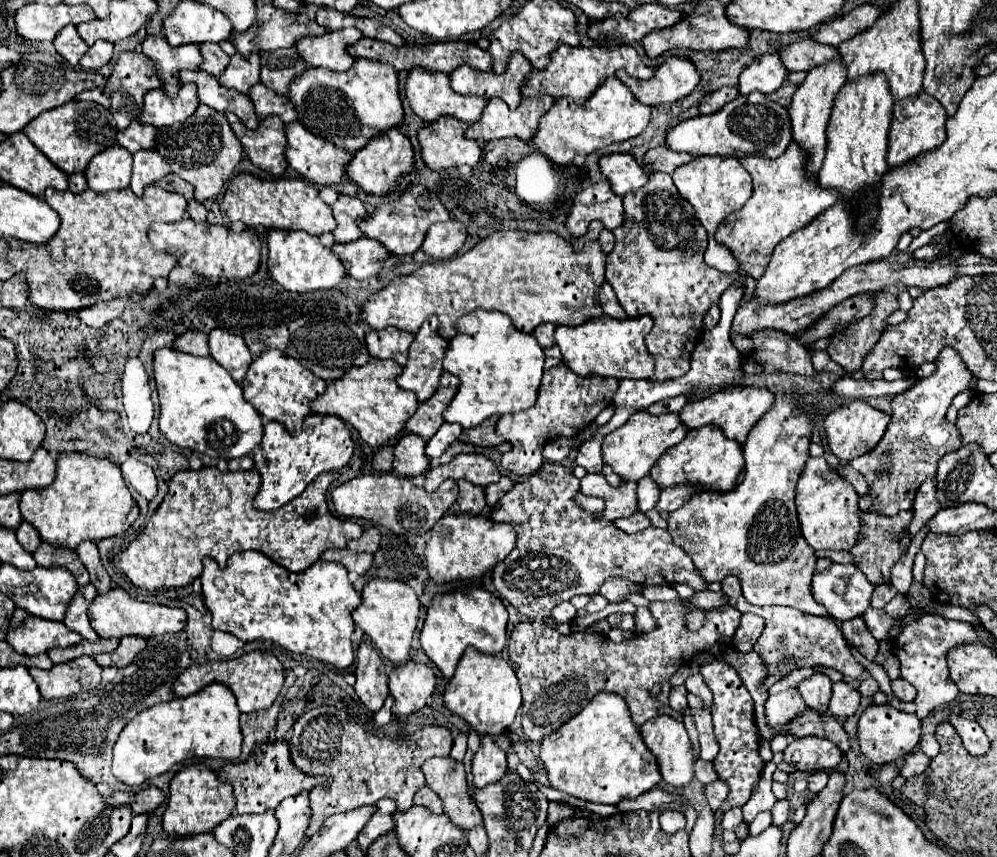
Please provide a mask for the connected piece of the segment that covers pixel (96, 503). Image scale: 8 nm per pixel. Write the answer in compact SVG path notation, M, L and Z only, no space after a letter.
M58 454L56 458L56 478L46 488L28 488L20 494L20 512L24 520L34 524L42 540L48 544L60 544L66 548L76 548L84 540L98 542L108 536L122 534L138 518L138 504L132 498L120 468L110 458L96 458L92 454Z

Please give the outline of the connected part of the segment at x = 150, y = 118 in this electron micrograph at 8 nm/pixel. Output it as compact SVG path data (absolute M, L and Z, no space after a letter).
M182 84L176 98L168 98L164 90L150 90L144 96L144 106L138 122L160 126L172 126L176 122L184 122L198 108L196 84Z

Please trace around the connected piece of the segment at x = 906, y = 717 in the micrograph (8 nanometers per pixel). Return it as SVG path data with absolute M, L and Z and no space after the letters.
M870 704L858 720L858 744L866 758L876 764L888 764L910 754L920 742L920 720L916 714L904 714L890 704Z

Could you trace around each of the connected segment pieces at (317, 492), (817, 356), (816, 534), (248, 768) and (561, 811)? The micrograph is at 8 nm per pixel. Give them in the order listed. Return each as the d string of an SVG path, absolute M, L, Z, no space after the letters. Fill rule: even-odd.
M204 466L200 470L176 472L168 482L168 494L152 514L146 528L130 542L128 548L114 554L114 564L132 584L144 590L166 590L192 584L202 574L202 558L212 556L220 566L234 552L256 550L272 558L290 572L304 572L324 550L344 548L348 540L362 536L362 526L340 520L326 506L326 490L332 474L320 474L304 494L296 496L286 508L274 512L254 510L252 500L261 479L256 470L220 472Z
M812 350L812 364L816 370L828 370L828 372L842 372L842 366L834 364L826 350Z
M808 458L796 486L796 512L804 540L814 550L850 550L860 530L858 494L824 458Z
M286 740L264 742L264 746L260 746L260 750L252 754L252 758L248 758L248 762L228 762L218 772L218 778L228 780L234 786L234 796L236 796L234 814L260 814L268 808L276 808L288 796L296 796L304 790L312 790L316 784L328 786L328 778L316 778L296 770Z
M550 802L548 826L552 828L552 826L556 826L558 822L562 822L562 820L568 820L568 818L572 818L572 814L574 814L574 810L572 810L570 806L566 806L566 804L560 804L560 802Z

